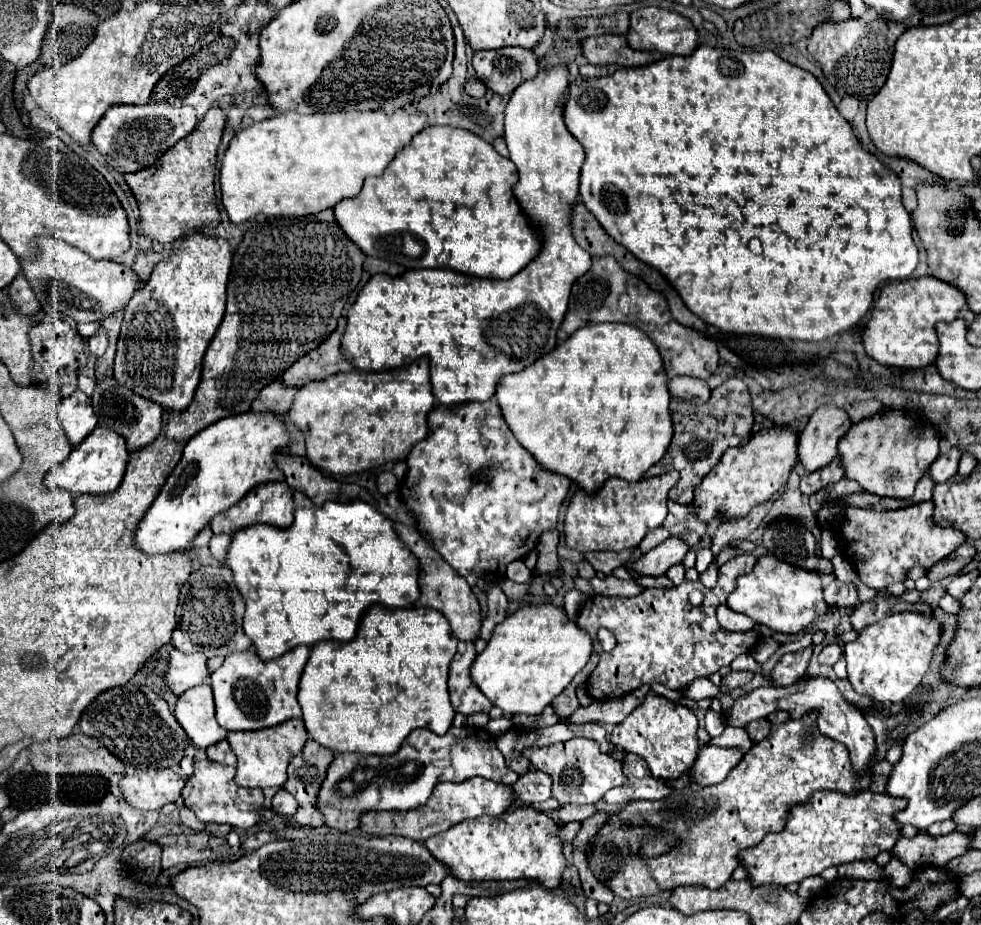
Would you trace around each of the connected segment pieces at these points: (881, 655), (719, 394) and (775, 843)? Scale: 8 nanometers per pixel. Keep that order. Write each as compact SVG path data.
M916 610L892 614L864 632L858 640L844 646L844 658L848 664L848 678L856 692L872 696L880 702L904 702L922 682L930 668L934 650L942 636L942 624L932 616Z
M728 378L722 386L712 390L710 400L702 406L696 406L696 404L684 402L684 400L674 400L672 406L676 406L672 410L672 424L674 424L672 442L670 442L664 458L658 464L654 464L646 472L646 476L670 472L672 468L678 470L680 482L674 488L674 490L678 490L678 494L674 496L674 502L688 504L692 500L694 488L720 462L726 448L744 446L748 442L750 430L754 424L754 410L752 410L748 386L744 384L742 378Z
M822 790L820 794L812 796L812 802L806 802L804 806L794 806L786 830L780 834L768 834L760 842L760 846L754 846L752 850L744 850L740 854L744 858L742 866L748 868L750 880L754 886L762 884L778 884L778 886L788 886L792 882L802 882L808 876L818 876L822 870L830 866L840 866L844 862L854 862L854 860L874 860L880 852L890 850L896 840L900 838L902 826L896 822L894 814L904 810L908 802L904 798L892 798L886 792L878 794L872 790L862 790L856 792L854 796L848 796L838 790Z

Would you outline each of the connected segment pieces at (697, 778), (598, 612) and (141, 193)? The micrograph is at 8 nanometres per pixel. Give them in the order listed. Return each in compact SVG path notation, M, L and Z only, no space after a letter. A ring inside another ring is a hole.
M704 746L698 752L694 766L688 770L690 782L698 786L712 786L724 780L728 772L740 762L744 754L736 748L718 748L718 746Z
M740 554L730 558L726 564L722 564L718 568L718 584L714 590L708 590L702 582L682 582L676 588L646 588L642 594L632 596L632 598L624 598L624 596L602 596L602 594L594 594L590 596L582 610L580 616L576 620L578 628L586 630L592 638L592 646L596 652L600 652L600 662L596 666L596 670L590 674L590 678L586 680L586 692L590 698L594 700L610 700L610 698L620 698L624 694L628 694L630 690L638 688L640 684L646 682L660 682L672 690L684 690L694 678L700 676L710 676L714 672L718 672L722 666L730 666L730 662L740 656L740 654L748 654L752 652L752 648L758 644L760 636L756 632L730 632L724 630L718 620L716 620L716 608L720 604L726 602L728 594L732 588L736 588L736 578L740 574L746 574L748 570L752 570L756 562L754 554ZM692 590L700 590L704 594L704 602L700 606L692 606L688 602L688 594ZM604 626L608 628L614 638L616 638L616 646L610 652L602 652L600 642L596 638L598 628Z
M210 108L206 116L200 120L198 130L194 130L190 138L184 138L176 146L172 146L172 150L160 156L156 164L148 166L148 170L124 174L124 180L138 202L140 234L146 236L150 242L176 242L190 232L216 228L220 224L214 172L216 150L222 138L224 124L224 112L220 108Z

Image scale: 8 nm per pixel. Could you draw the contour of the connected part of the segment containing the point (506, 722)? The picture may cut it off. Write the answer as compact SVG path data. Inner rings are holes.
M501 716L498 719L490 719L486 726L486 730L488 730L488 733L496 737L500 734L504 734L504 732L507 732L512 727L511 720Z

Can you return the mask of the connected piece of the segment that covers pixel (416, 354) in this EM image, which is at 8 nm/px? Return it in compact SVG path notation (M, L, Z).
M558 64L558 66L552 66L548 70L542 70L536 78L528 80L528 82L522 82L514 94L510 96L510 102L506 106L506 112L504 112L504 126L506 126L506 134L504 134L504 140L508 144L508 150L510 150L510 160L516 164L516 170L518 170L518 182L516 186L512 188L518 204L522 206L522 212L526 214L526 218L532 222L535 230L539 233L542 238L542 248L540 252L536 254L534 260L528 262L528 266L524 266L518 274L514 274L512 278L508 280L480 280L480 278L472 278L472 276L464 276L460 272L452 272L448 268L424 268L424 270L410 270L398 278L392 278L388 274L376 274L372 276L364 286L362 290L358 292L354 304L350 306L348 310L348 324L346 324L346 330L342 334L342 340L340 340L340 348L342 348L342 354L344 358L354 364L354 368L358 370L368 370L368 372L382 372L382 370L392 370L392 368L402 368L402 366L408 366L412 362L416 362L418 358L422 356L428 356L430 360L430 382L432 382L432 394L434 398L442 404L442 406L458 406L458 404L466 404L466 402L484 402L484 400L490 400L496 392L496 384L500 380L500 376L504 374L510 374L510 372L520 372L524 368L528 368L530 364L534 364L538 358L542 358L544 354L548 354L550 350L556 348L556 332L558 332L558 326L560 322L564 320L564 314L566 314L566 308L568 308L568 298L570 298L570 288L572 284L590 268L590 254L586 250L582 250L574 236L572 236L572 208L574 204L578 202L578 186L580 186L580 166L584 162L584 150L582 150L582 144L568 132L568 128L564 126L564 118L562 118L562 106L564 106L564 98L568 96L568 66L566 64Z

